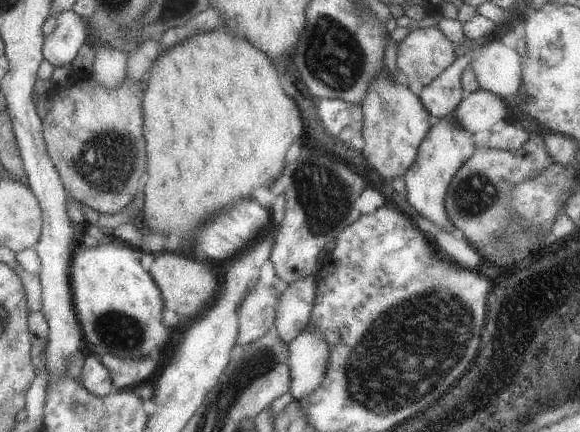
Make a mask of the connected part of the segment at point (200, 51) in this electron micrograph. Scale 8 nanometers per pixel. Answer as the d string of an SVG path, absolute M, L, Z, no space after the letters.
M222 27L214 28L210 32L196 32L194 36L178 42L176 46L170 46L162 50L156 56L140 80L142 86L142 96L140 96L140 107L142 110L142 136L144 140L144 152L146 156L146 170L142 181L142 221L146 224L150 233L164 232L164 234L178 234L178 236L192 236L196 226L204 226L212 214L220 214L220 210L228 210L228 206L234 206L240 198L250 198L255 189L265 189L274 174L280 170L280 162L284 164L284 157L292 141L300 140L302 124L300 124L300 113L296 107L295 101L282 92L278 74L280 71L268 60L264 52L256 50L248 40L236 38L234 34L228 34Z

